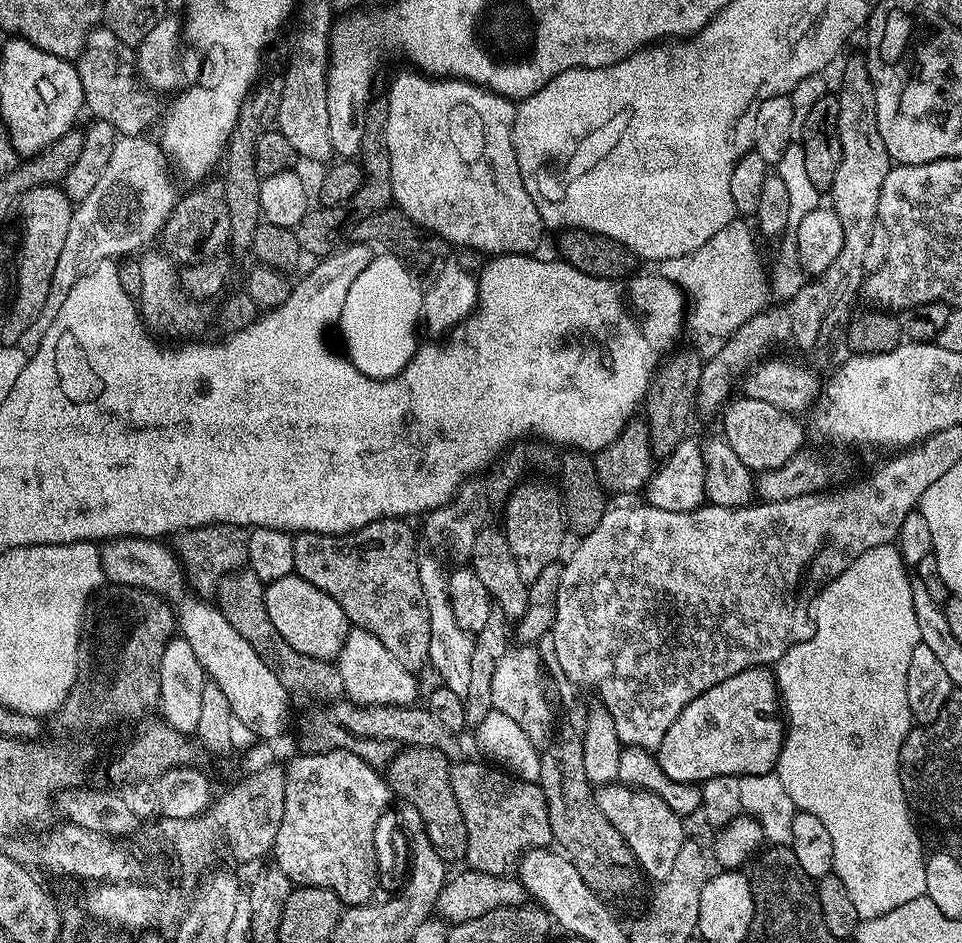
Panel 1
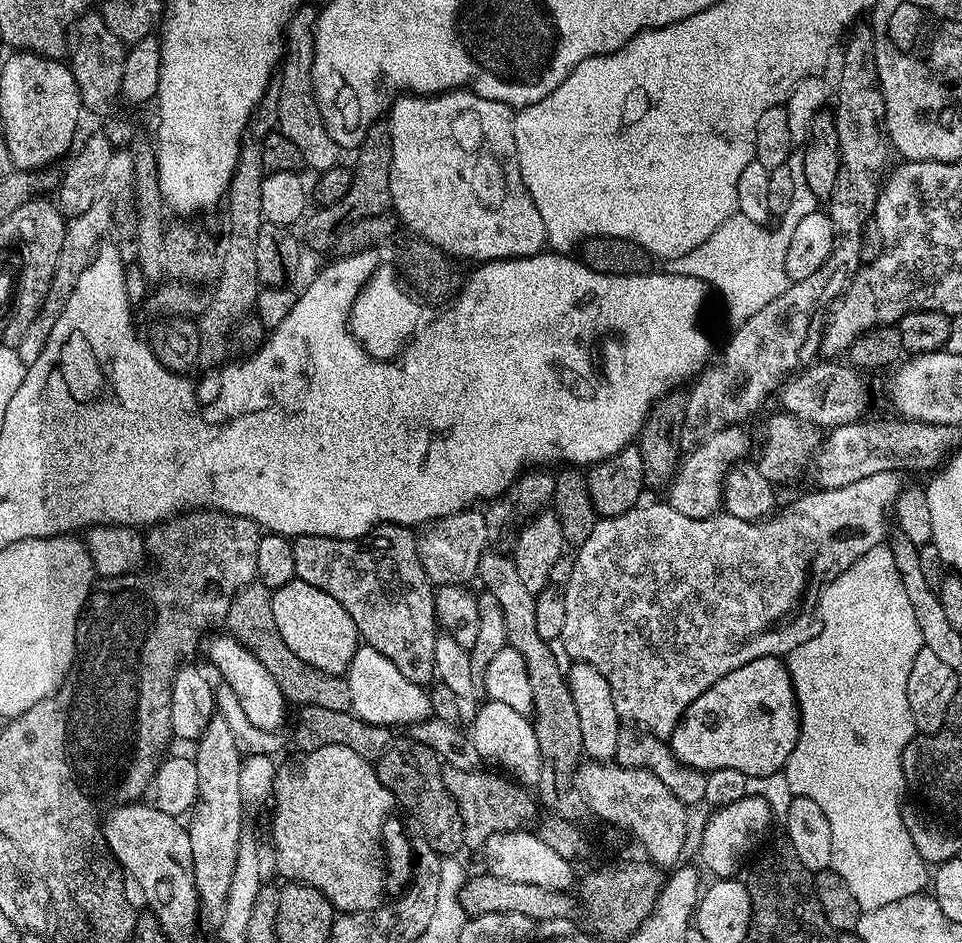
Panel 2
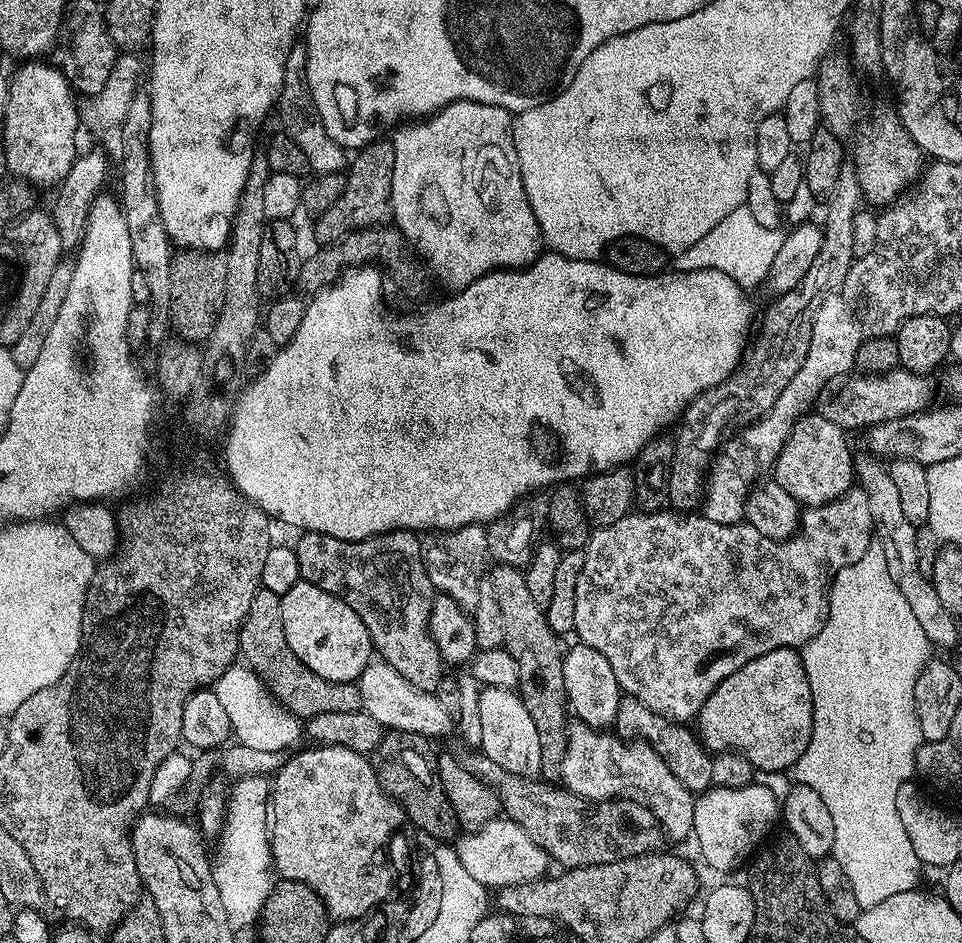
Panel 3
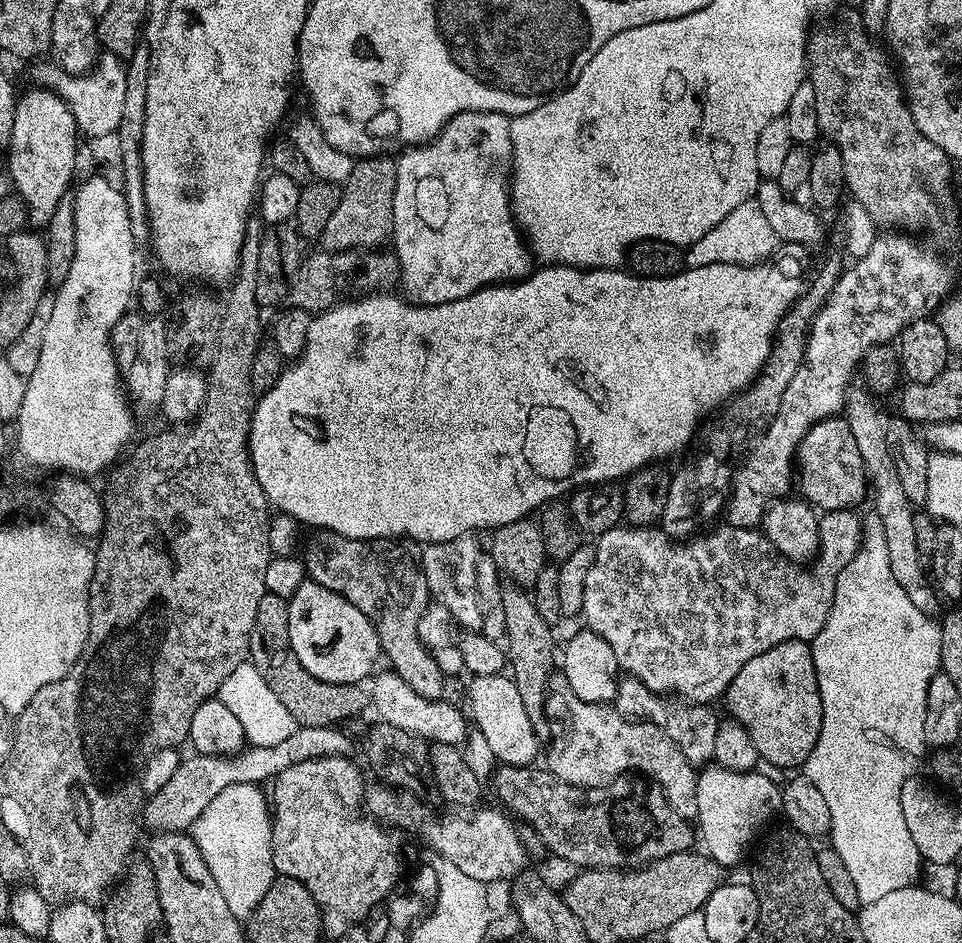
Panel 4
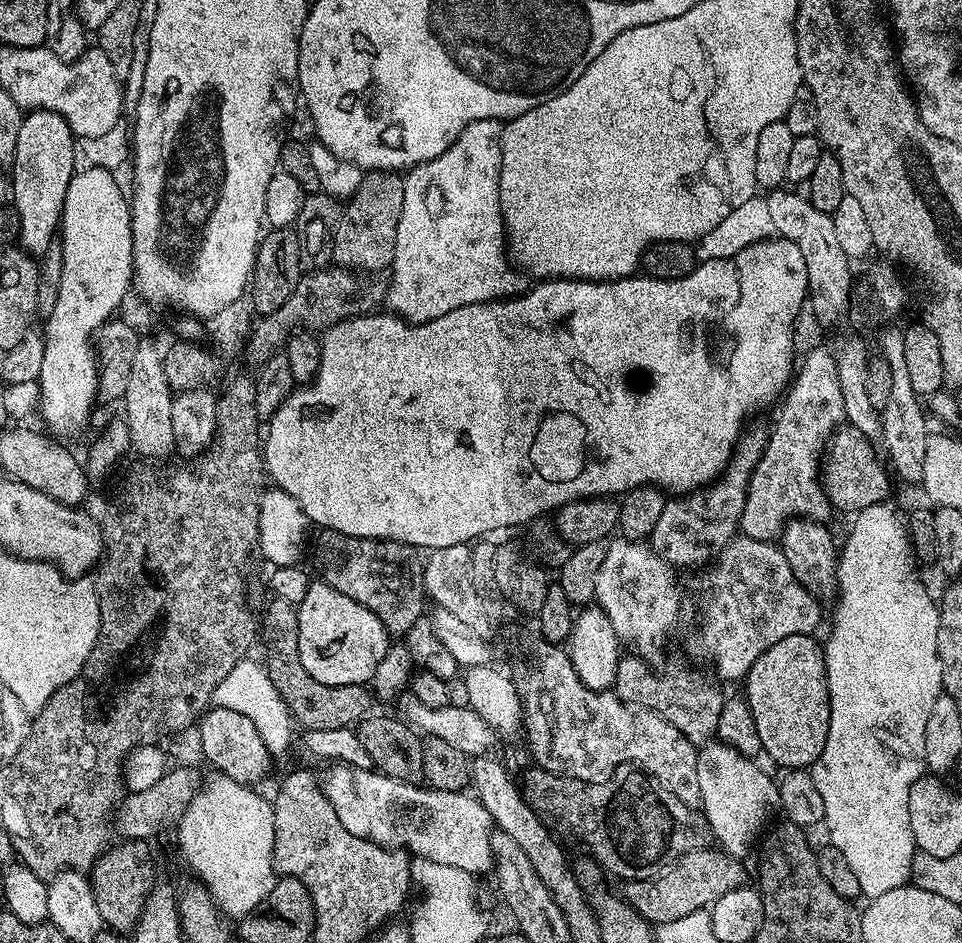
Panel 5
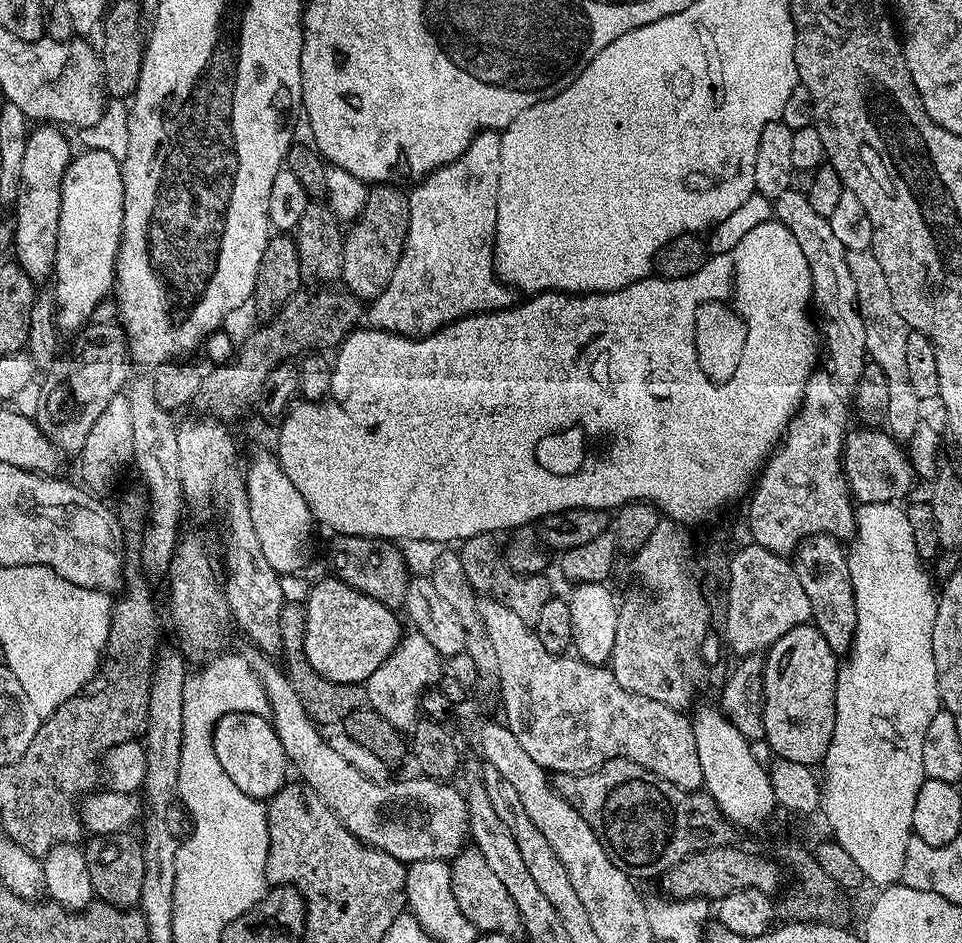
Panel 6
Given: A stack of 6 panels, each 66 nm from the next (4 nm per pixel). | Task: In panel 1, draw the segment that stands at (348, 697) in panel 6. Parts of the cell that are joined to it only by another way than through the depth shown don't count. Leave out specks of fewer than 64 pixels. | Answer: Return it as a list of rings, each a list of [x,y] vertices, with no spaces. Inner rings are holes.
[[[241,570],[231,573],[220,581],[218,589],[218,607],[226,616],[226,621],[238,630],[242,639],[250,642],[258,657],[266,662],[266,666],[277,675],[278,681],[289,694],[296,692],[300,696],[309,696],[312,700],[330,700],[336,702],[344,696],[342,686],[342,674],[339,667],[331,660],[319,660],[310,658],[310,654],[298,654],[278,630],[274,630],[274,622],[270,622],[270,614],[266,614],[266,602],[264,601],[265,581],[256,577],[251,570]]]

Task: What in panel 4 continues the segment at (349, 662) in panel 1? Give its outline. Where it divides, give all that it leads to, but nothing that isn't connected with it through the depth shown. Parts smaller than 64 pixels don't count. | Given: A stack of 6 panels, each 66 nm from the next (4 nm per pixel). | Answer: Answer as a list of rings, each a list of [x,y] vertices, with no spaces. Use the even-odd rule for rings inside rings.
[[[385,670],[378,676],[370,684],[370,704],[373,709],[376,707],[376,712],[380,715],[377,717],[383,723],[402,726],[402,730],[410,730],[410,734],[418,734],[432,744],[460,746],[465,743],[470,733],[470,724],[460,708],[450,706],[445,700],[427,700],[422,698],[422,694],[414,694],[414,690],[410,690],[410,686],[406,686],[406,682],[402,682],[402,678],[398,678],[391,670]]]

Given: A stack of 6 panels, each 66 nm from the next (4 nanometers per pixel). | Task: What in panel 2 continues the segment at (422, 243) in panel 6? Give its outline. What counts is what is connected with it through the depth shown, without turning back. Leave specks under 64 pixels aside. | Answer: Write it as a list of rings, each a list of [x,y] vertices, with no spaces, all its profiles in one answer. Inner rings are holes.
[[[457,90],[455,92],[442,92],[435,96],[418,96],[415,94],[401,95],[399,98],[391,101],[390,116],[391,112],[392,120],[390,119],[390,127],[392,129],[392,165],[390,166],[390,194],[392,195],[392,208],[399,219],[399,223],[403,225],[409,233],[415,234],[421,240],[428,240],[429,243],[436,247],[440,247],[449,257],[455,258],[455,256],[457,256],[460,260],[476,260],[472,262],[483,262],[486,260],[517,260],[518,258],[526,258],[527,256],[537,256],[539,252],[545,251],[548,243],[546,226],[542,222],[542,214],[538,214],[538,206],[534,206],[534,198],[530,198],[530,194],[522,182],[522,174],[520,173],[520,167],[518,166],[518,150],[514,146],[514,130],[512,129],[514,126],[514,110],[509,106],[509,104],[494,102],[490,98],[482,98],[473,92]]]

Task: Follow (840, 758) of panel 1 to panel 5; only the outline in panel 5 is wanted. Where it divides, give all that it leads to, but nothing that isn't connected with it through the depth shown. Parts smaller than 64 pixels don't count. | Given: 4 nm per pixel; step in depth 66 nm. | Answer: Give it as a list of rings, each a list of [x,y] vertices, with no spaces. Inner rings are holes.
[[[885,502],[882,504],[875,504],[874,506],[866,506],[866,510],[855,513],[851,517],[852,529],[848,532],[848,537],[845,538],[844,544],[842,540],[842,547],[838,552],[838,563],[836,565],[836,583],[838,585],[838,599],[835,601],[836,604],[836,621],[832,624],[832,633],[828,636],[828,641],[825,639],[823,641],[822,647],[824,650],[824,661],[826,662],[826,682],[828,683],[828,697],[830,698],[830,730],[826,734],[826,746],[822,750],[822,754],[818,754],[818,758],[812,764],[810,769],[810,775],[814,786],[818,786],[818,794],[822,794],[822,806],[824,807],[824,818],[822,821],[823,827],[828,827],[828,837],[827,839],[837,848],[842,850],[842,854],[846,857],[846,862],[850,866],[850,870],[854,870],[854,875],[858,878],[858,886],[860,887],[861,893],[865,897],[871,898],[873,896],[881,896],[882,894],[887,894],[889,890],[894,890],[895,888],[903,888],[913,879],[912,877],[912,860],[917,854],[917,847],[914,838],[914,834],[911,832],[910,826],[910,813],[909,813],[909,795],[910,788],[913,786],[914,782],[918,781],[920,776],[925,775],[926,767],[924,764],[924,753],[925,753],[925,731],[926,722],[929,721],[930,710],[934,707],[934,702],[938,701],[941,693],[944,692],[944,679],[942,678],[942,662],[938,658],[938,622],[940,621],[940,609],[938,607],[937,601],[932,600],[930,593],[924,589],[924,584],[920,581],[920,576],[916,573],[917,561],[914,559],[914,549],[912,547],[912,541],[910,539],[910,533],[906,527],[905,521],[902,516],[899,516],[894,509],[891,508],[891,503]]]

